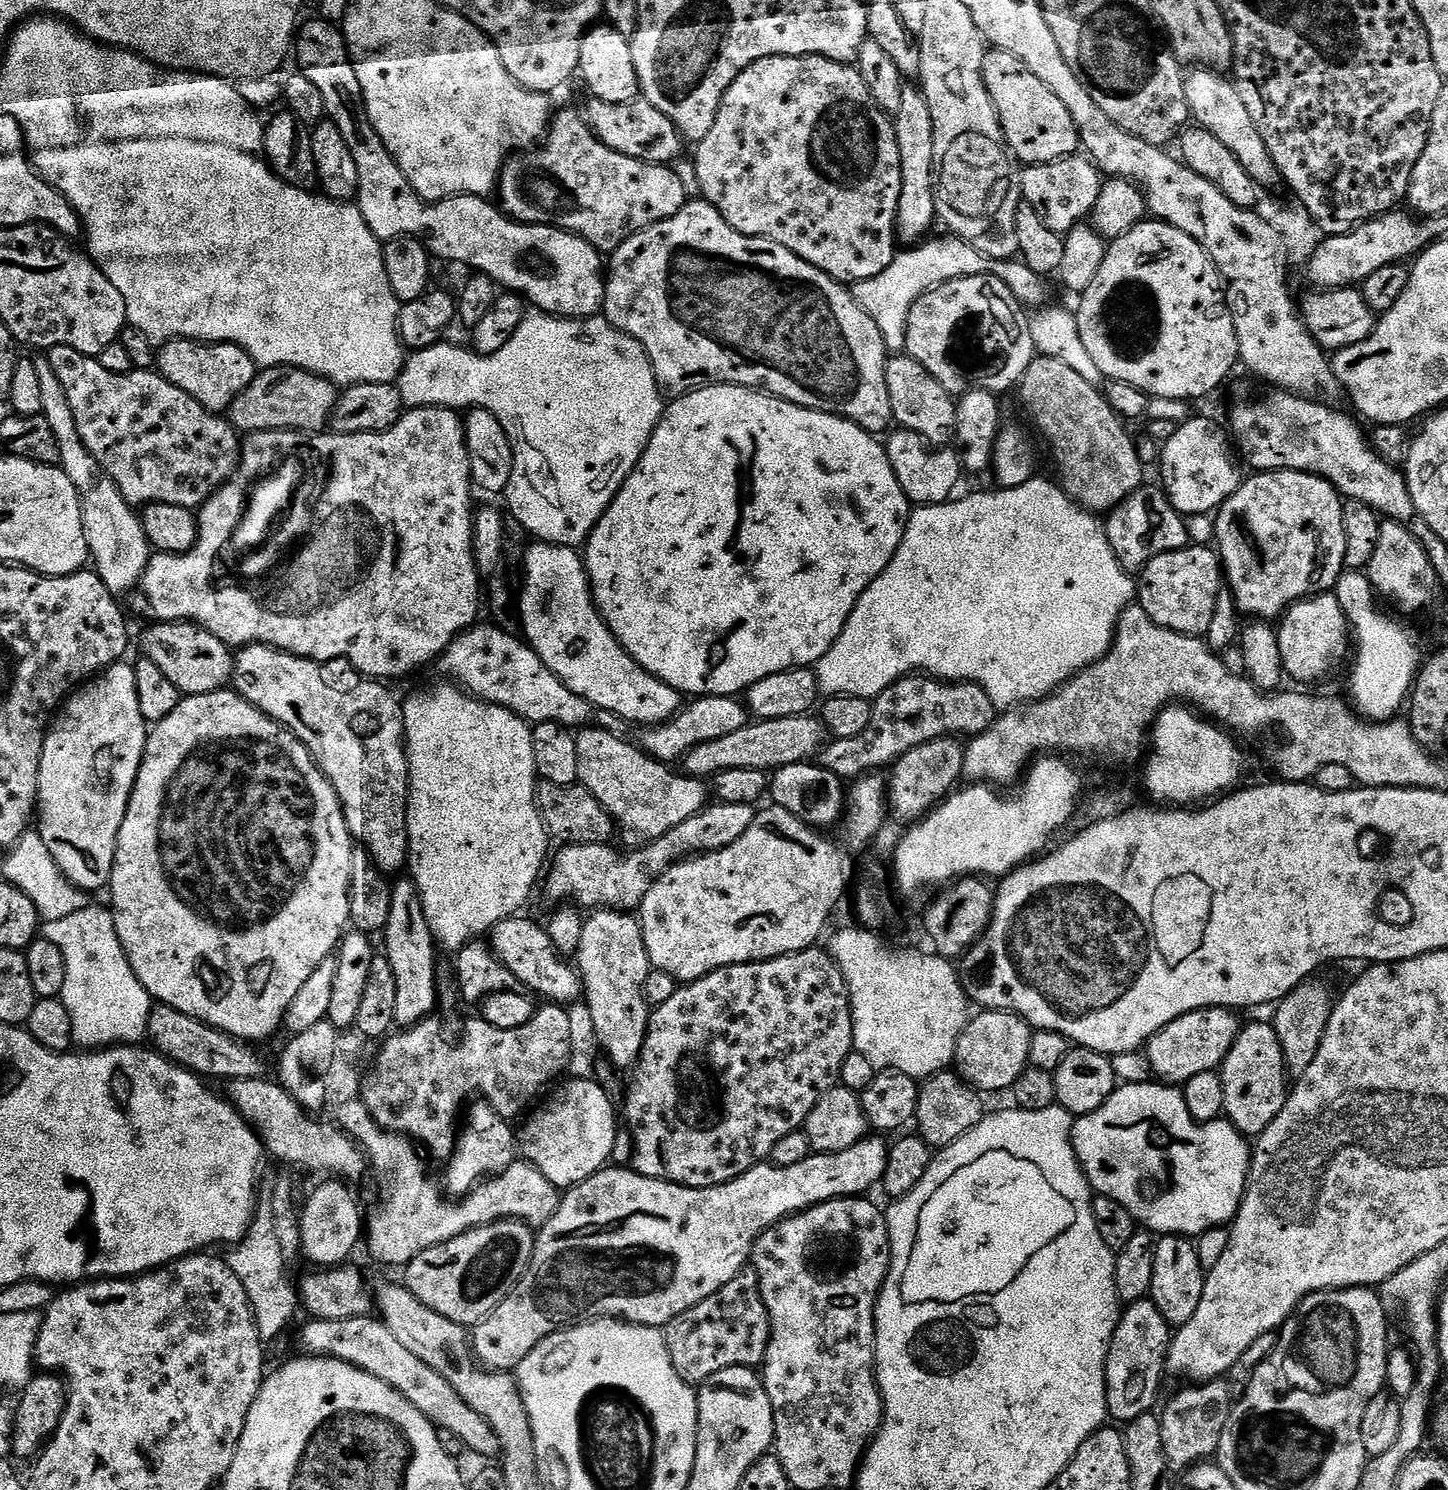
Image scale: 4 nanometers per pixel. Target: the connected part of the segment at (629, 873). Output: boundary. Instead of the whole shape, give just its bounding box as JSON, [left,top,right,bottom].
[546,803,757,910]

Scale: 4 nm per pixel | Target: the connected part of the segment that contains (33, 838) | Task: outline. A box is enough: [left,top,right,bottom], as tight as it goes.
[3,831,89,924]

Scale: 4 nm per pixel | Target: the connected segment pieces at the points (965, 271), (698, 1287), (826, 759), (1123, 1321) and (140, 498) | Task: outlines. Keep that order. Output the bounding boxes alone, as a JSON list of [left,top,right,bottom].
[[850,234,1049,354],[470,1134,889,1372],[818,674,997,778],[1104,1299,1170,1422],[46,346,242,510]]

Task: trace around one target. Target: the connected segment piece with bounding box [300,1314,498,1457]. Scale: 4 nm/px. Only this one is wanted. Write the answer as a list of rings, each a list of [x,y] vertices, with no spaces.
[[[369,1314],[341,1320],[309,1319],[307,1323],[300,1332],[300,1344],[304,1347],[301,1349],[307,1355],[333,1356],[335,1360],[346,1362],[358,1370],[366,1370],[366,1374],[374,1374],[374,1378],[382,1378],[382,1382],[394,1386],[394,1390],[398,1390],[398,1394],[402,1394],[406,1402],[410,1402],[427,1420],[431,1420],[437,1429],[445,1433],[448,1431],[454,1439],[461,1440],[470,1451],[480,1456],[497,1455],[496,1436],[486,1418],[482,1418],[478,1410],[470,1410],[470,1406],[458,1398],[454,1386],[450,1386],[450,1382],[446,1382],[438,1370],[430,1370],[426,1362],[404,1349],[398,1343],[398,1338],[386,1330],[383,1320]]]

